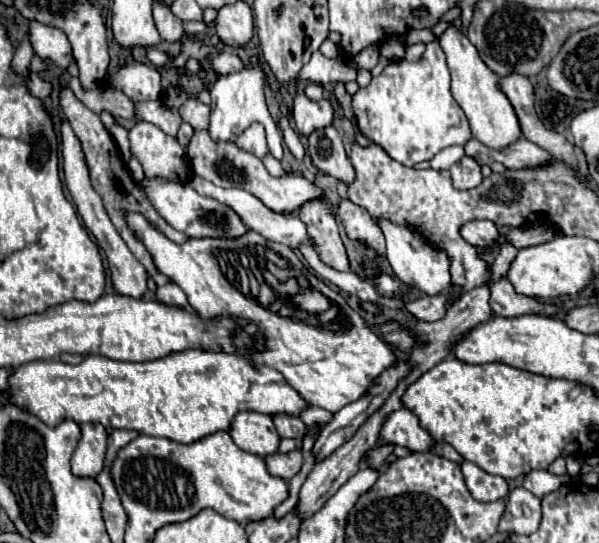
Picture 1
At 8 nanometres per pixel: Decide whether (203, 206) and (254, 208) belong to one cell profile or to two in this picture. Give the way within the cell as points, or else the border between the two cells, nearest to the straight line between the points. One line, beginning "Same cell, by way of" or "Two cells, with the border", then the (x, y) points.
Two cells, with the border (187, 183), (200, 195), (216, 199), (216, 201), (233, 209), (249, 230)

